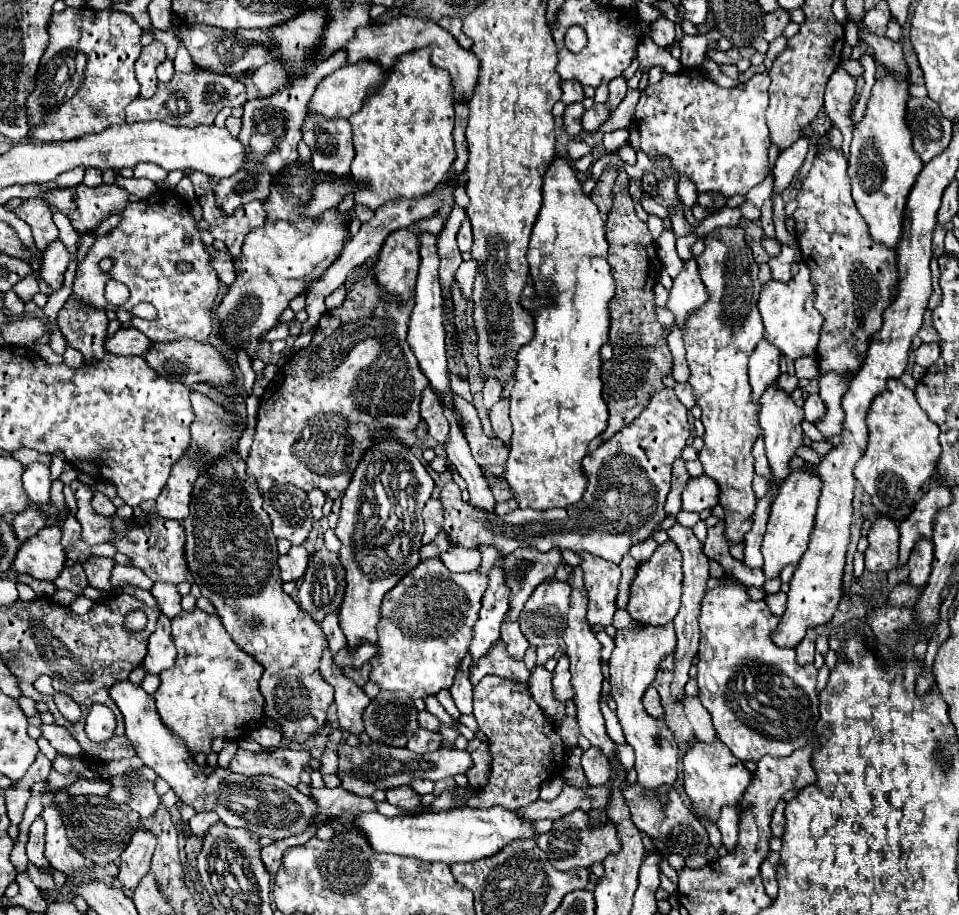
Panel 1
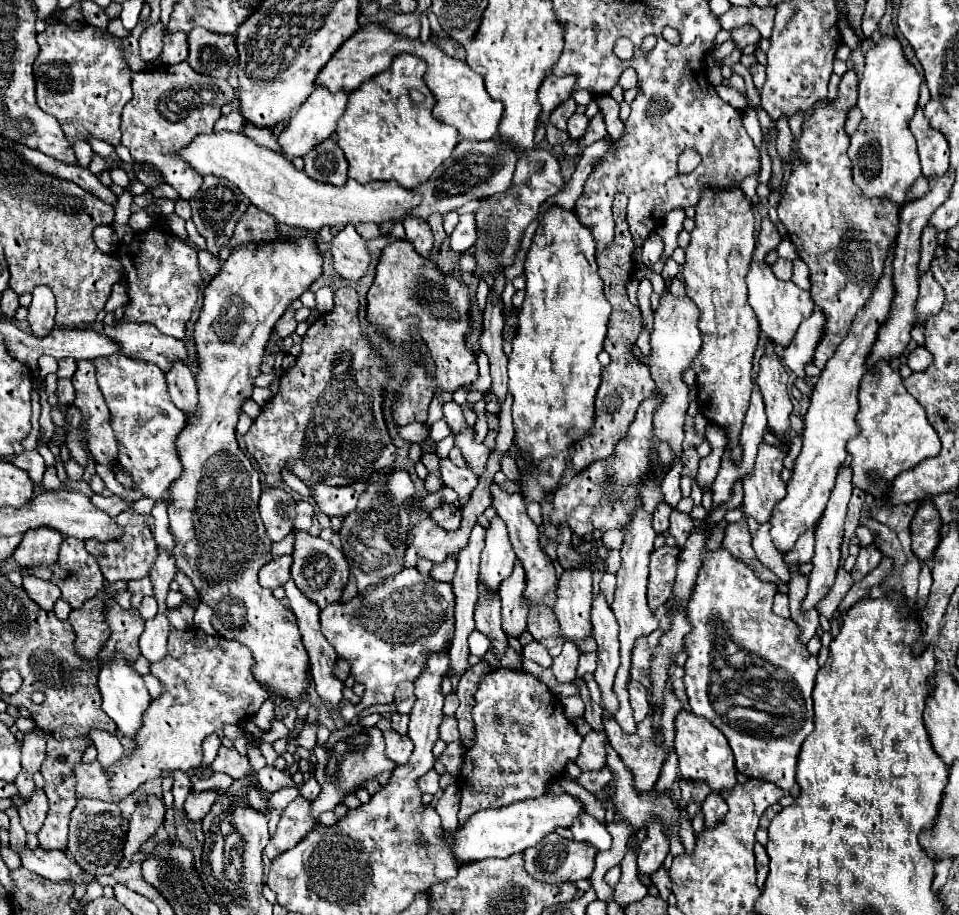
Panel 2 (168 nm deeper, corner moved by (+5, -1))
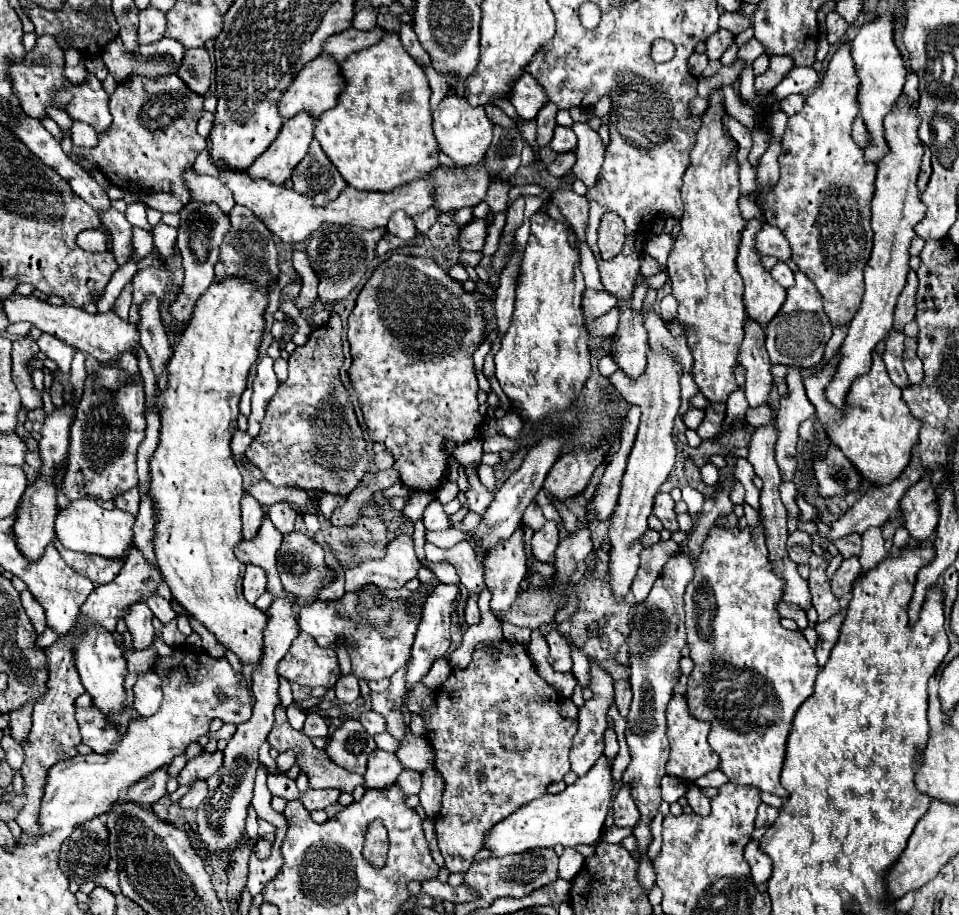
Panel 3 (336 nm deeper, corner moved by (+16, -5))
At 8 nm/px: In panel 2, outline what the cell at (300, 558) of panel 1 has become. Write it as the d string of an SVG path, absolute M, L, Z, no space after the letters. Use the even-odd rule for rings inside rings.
M283 556L283 558L275 558L269 564L265 564L259 570L259 584L263 588L275 590L277 586L281 586L283 582L291 580L289 576L289 568L291 568L291 556Z

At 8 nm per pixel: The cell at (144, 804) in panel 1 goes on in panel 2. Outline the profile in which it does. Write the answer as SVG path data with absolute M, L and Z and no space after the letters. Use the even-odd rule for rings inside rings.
M93 730L93 732L89 732L89 738L93 740L93 744L99 752L97 760L101 762L101 766L109 768L111 764L115 764L123 758L125 750L123 750L123 746L115 734L105 732L105 730Z

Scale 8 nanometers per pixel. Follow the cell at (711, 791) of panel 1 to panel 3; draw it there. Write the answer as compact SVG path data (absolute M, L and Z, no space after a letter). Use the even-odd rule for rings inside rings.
M674 694L668 710L666 710L666 718L668 718L668 730L666 736L670 740L670 758L666 764L666 772L670 776L678 776L682 780L698 780L700 776L718 770L720 768L720 756L716 756L716 752L712 750L712 746L708 744L708 732L710 732L710 724L708 722L700 722L696 718L692 718L688 714L686 708L686 698L680 694Z

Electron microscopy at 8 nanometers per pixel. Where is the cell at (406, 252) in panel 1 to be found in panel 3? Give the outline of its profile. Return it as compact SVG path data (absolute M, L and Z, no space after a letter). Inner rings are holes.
M392 254L374 270L358 294L348 318L352 354L348 374L358 392L370 438L386 444L386 450L390 450L396 460L394 468L400 472L400 480L412 490L434 490L440 486L450 460L444 450L446 438L462 444L484 426L484 418L478 412L478 382L472 362L476 346L484 340L484 330L478 302L430 258Z

